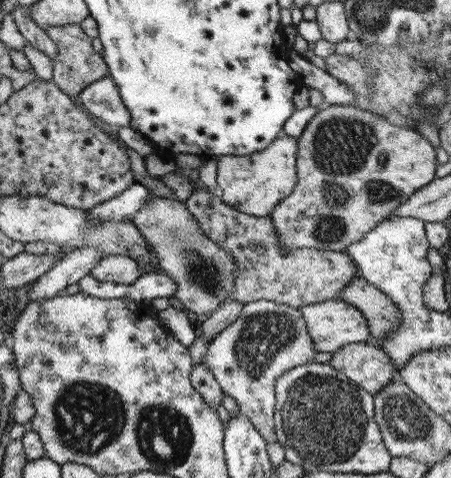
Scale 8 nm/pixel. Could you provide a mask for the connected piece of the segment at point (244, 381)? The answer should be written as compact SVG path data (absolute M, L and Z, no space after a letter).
M257 300L243 305L240 316L209 343L204 363L213 372L223 392L236 400L239 409L266 439L277 442L275 431L276 379L288 369L312 363L314 344L299 308Z

